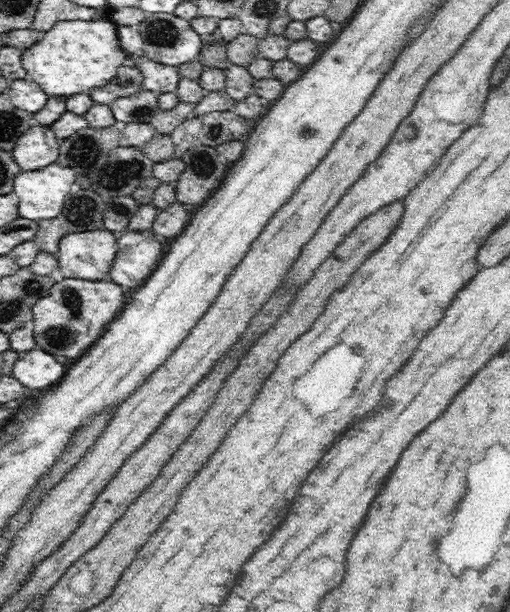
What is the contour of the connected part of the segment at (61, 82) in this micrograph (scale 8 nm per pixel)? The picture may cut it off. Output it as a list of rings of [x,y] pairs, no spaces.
[[[65,20],[45,32],[45,36],[23,50],[22,66],[26,78],[36,82],[47,96],[71,96],[105,86],[125,60],[117,40],[117,26],[107,20]]]

